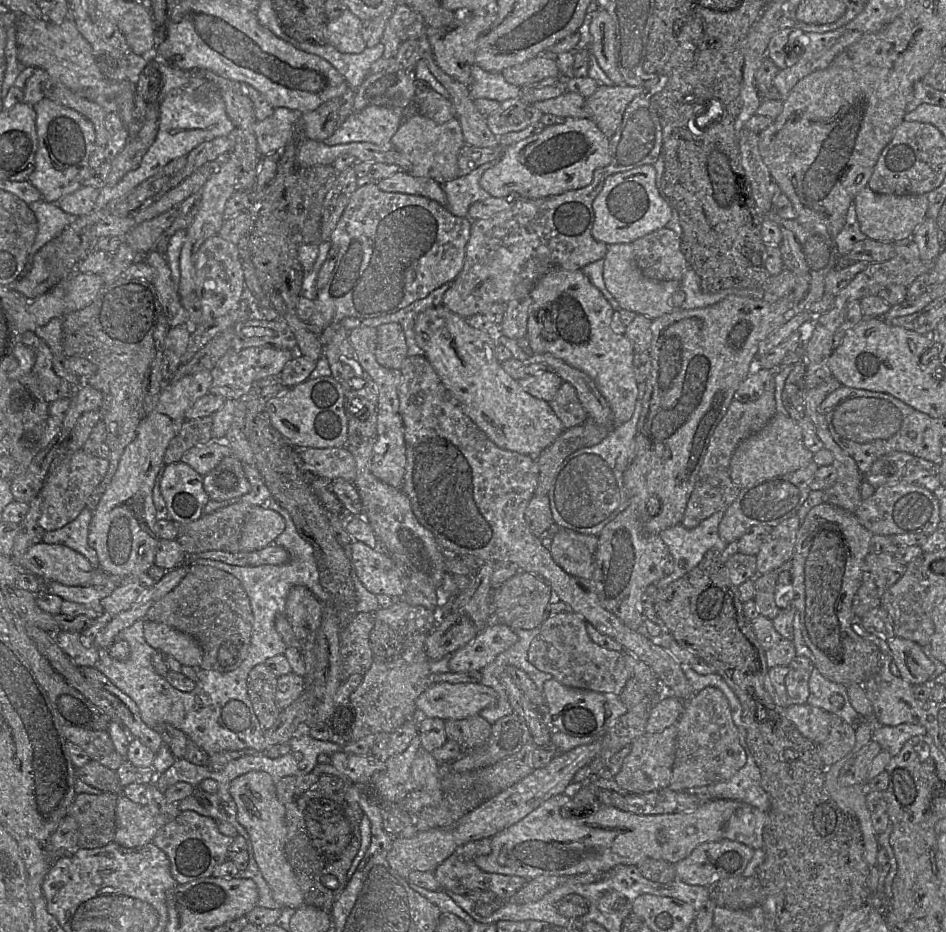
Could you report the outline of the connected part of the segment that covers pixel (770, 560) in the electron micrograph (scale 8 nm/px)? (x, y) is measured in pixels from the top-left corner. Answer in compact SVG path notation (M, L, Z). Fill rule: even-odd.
M795 515L771 529L755 556L757 575L763 575L790 560L800 523Z

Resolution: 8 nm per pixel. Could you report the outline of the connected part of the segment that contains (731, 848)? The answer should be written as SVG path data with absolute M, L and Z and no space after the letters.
M737 841L705 842L676 864L677 879L708 887L720 879L742 875L753 855L754 849Z

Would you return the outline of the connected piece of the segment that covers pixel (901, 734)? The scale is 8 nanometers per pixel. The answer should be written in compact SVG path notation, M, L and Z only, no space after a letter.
M902 723L894 726L877 725L874 727L871 739L876 741L882 750L891 756L896 755L903 744L916 735L925 735L923 726L911 723Z

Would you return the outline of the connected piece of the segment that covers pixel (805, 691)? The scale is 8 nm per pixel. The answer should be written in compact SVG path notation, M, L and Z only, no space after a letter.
M798 655L788 664L784 680L788 706L806 703L809 695L808 680L813 668L810 658Z

